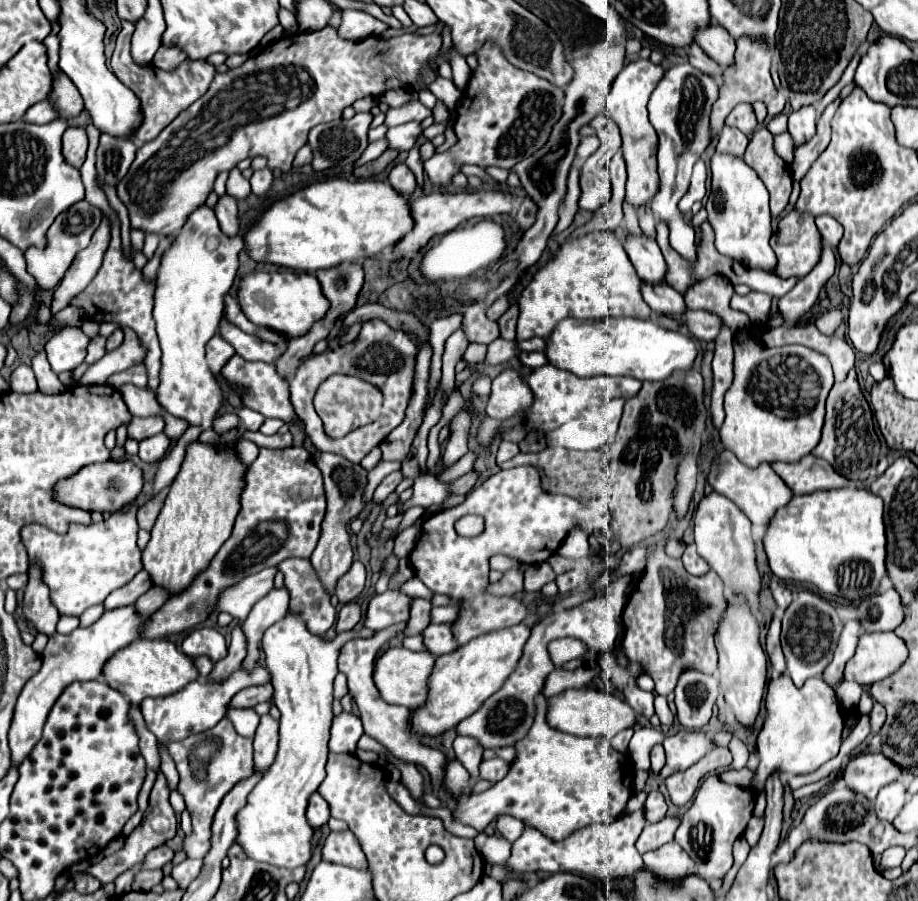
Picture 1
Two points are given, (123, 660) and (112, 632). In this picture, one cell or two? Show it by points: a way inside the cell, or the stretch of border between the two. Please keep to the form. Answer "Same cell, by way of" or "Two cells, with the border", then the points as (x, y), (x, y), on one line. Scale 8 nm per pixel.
Two cells, with the border (103, 680), (102, 675), (105, 664), (119, 650), (126, 648), (131, 642), (138, 639)

